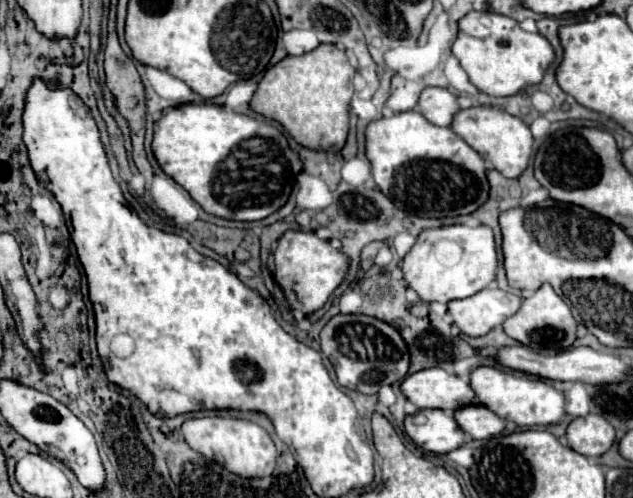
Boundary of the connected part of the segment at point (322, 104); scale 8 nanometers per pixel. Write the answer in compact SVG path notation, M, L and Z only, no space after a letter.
M321 44L313 52L303 56L285 56L279 64L269 68L259 82L257 92L253 94L251 108L267 118L273 118L283 124L283 128L301 144L311 150L325 150L325 152L339 152L349 136L349 106L353 98L353 76L355 68L351 66L347 54L333 44Z

